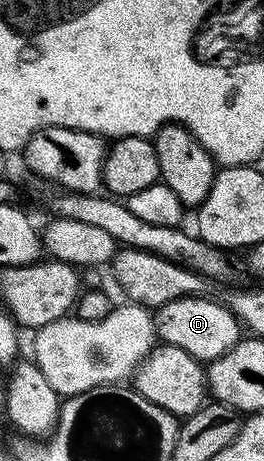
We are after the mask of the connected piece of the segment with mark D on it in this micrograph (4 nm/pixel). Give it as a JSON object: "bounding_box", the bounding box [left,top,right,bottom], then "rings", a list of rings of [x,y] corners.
{"bounding_box":[155,296,243,363],"rings":[[[185,296],[158,308],[155,315],[158,338],[170,347],[191,353],[200,363],[210,363],[231,348],[243,337],[240,320],[230,313],[220,300],[208,296]]]}

